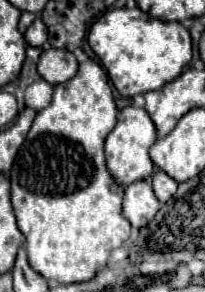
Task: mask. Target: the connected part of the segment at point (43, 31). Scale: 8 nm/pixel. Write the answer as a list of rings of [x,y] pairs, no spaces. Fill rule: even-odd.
[[[35,18],[35,22],[27,28],[25,40],[29,46],[43,46],[47,42],[47,28],[41,18]]]

